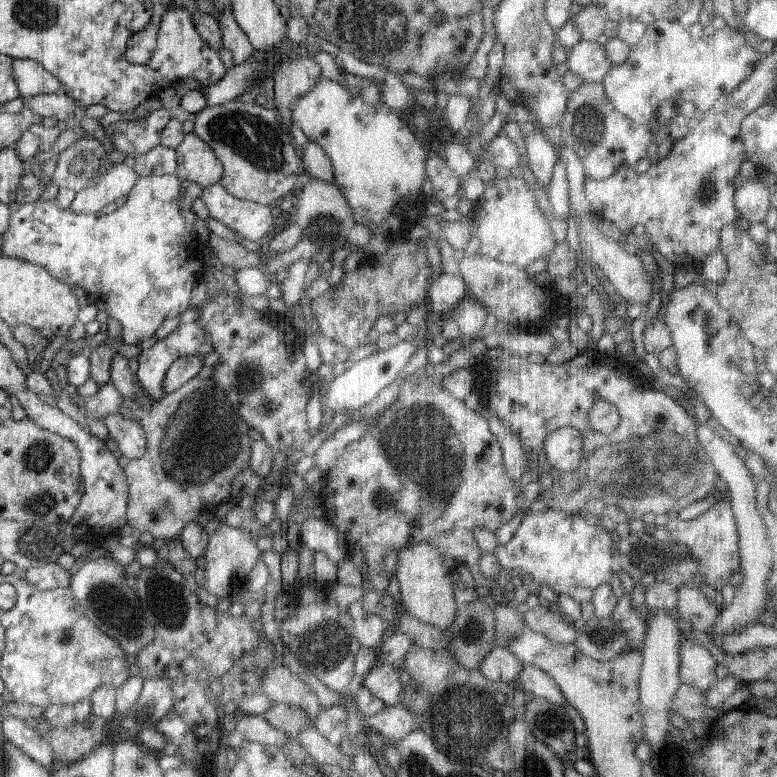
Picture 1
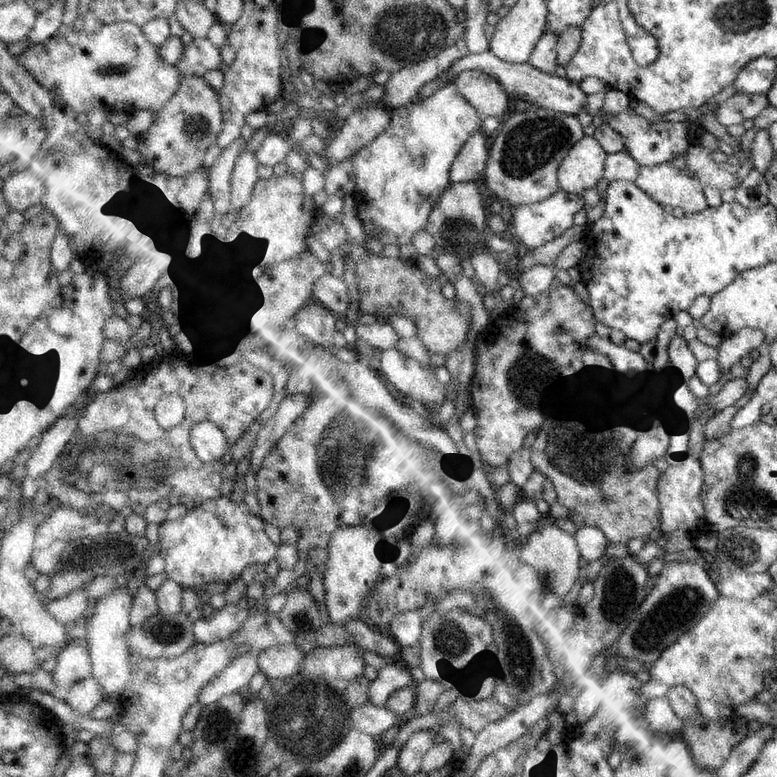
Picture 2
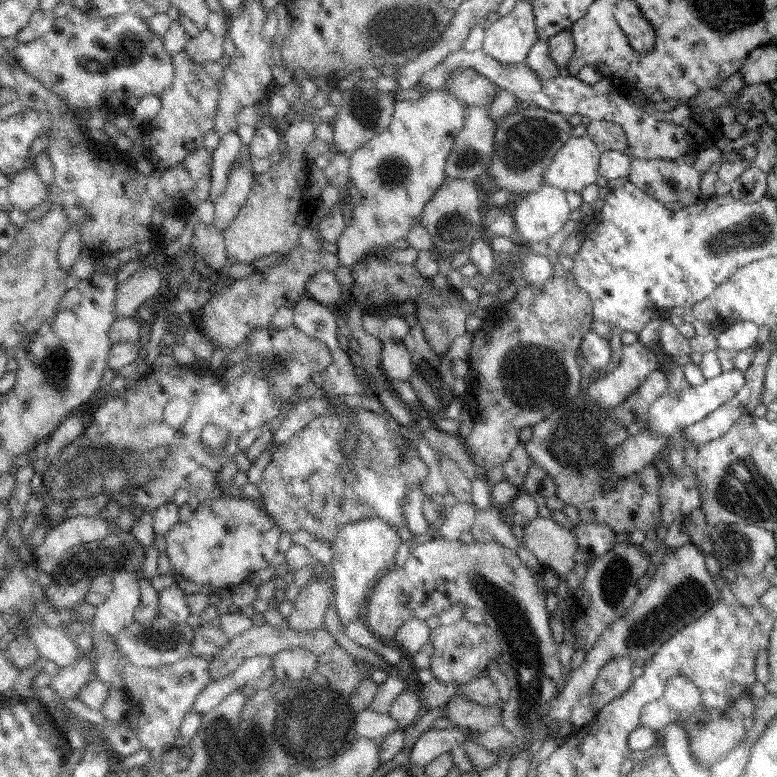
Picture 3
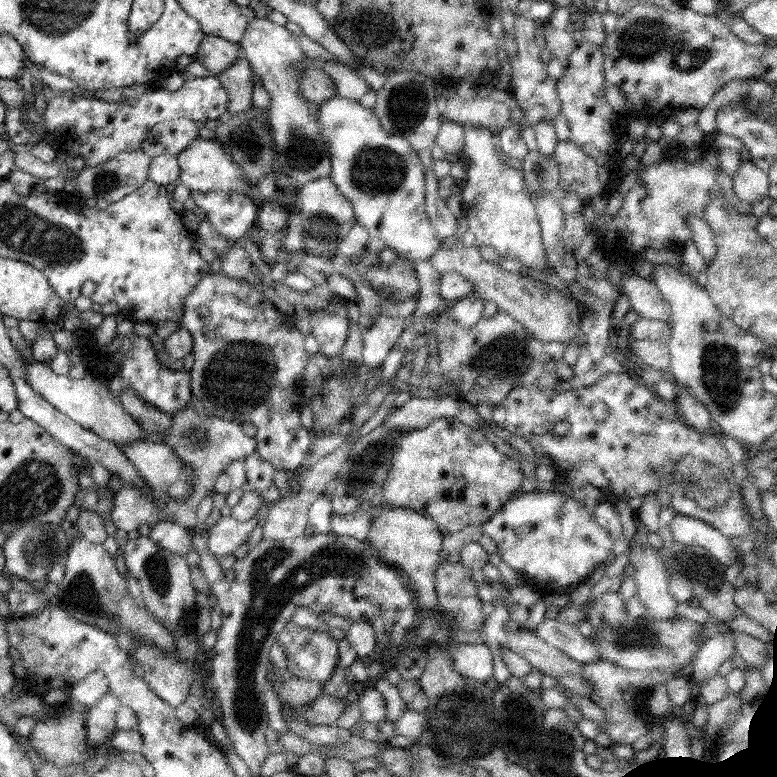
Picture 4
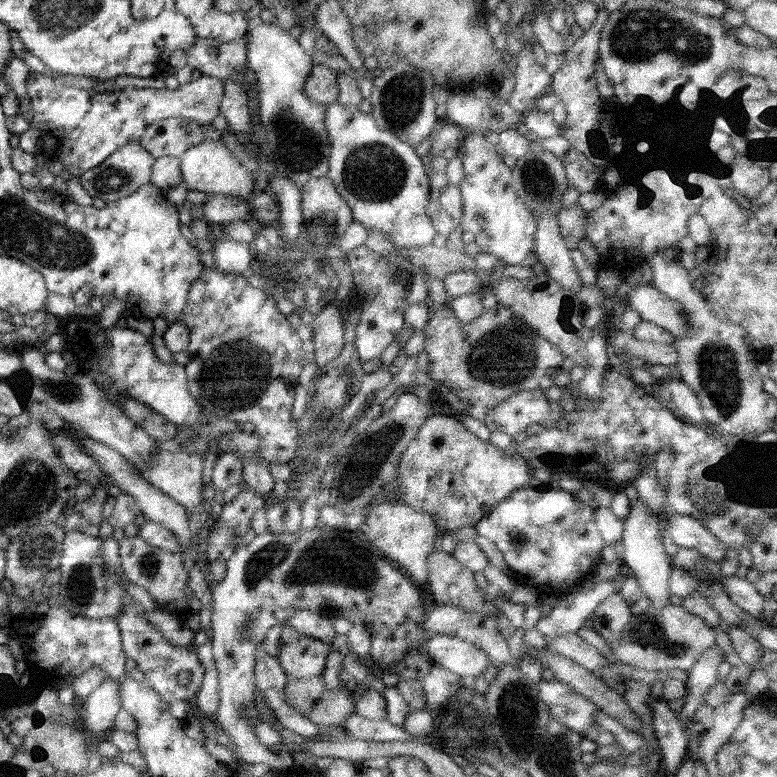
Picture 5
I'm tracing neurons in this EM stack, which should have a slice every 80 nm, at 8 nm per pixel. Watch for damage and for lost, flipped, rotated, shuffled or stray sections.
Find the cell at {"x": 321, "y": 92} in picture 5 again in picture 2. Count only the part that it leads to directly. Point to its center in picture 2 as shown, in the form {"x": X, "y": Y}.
{"x": 482, "y": 91}

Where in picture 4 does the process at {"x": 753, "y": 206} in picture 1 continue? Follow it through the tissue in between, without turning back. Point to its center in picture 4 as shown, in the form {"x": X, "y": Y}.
{"x": 751, "y": 183}

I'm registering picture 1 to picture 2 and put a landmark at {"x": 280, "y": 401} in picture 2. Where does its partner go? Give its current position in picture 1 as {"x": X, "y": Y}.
{"x": 491, "y": 405}

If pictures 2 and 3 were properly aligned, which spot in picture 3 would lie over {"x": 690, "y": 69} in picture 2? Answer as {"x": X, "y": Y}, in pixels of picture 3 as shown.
{"x": 685, "y": 65}

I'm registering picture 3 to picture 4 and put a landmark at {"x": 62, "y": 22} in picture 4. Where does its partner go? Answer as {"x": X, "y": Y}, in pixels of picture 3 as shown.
{"x": 714, "y": 22}

